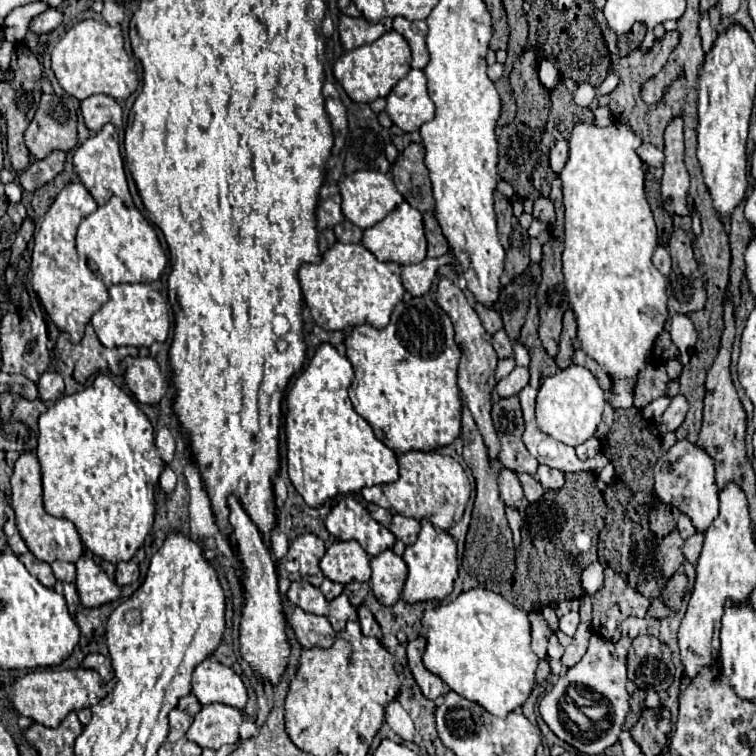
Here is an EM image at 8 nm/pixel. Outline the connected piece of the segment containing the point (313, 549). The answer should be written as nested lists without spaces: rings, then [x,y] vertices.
[[[302,534],[292,544],[288,554],[280,562],[280,578],[302,580],[320,574],[318,562],[324,556],[326,546],[316,534]]]

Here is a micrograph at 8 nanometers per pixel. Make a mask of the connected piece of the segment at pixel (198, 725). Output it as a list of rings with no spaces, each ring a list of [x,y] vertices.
[[[208,704],[194,716],[186,736],[200,748],[218,750],[224,744],[232,746],[238,742],[240,722],[240,710],[226,704]]]

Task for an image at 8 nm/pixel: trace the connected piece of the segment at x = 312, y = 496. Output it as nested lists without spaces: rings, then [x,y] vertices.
[[[322,344],[288,392],[288,476],[310,508],[336,496],[356,494],[366,486],[398,480],[396,452],[380,442],[374,436],[372,426],[352,408],[348,398],[352,378],[354,370],[348,358],[338,354],[334,346]]]

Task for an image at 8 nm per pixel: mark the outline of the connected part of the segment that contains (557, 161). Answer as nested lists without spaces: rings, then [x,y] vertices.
[[[560,140],[550,150],[550,166],[558,174],[566,162],[568,162],[568,140]]]

